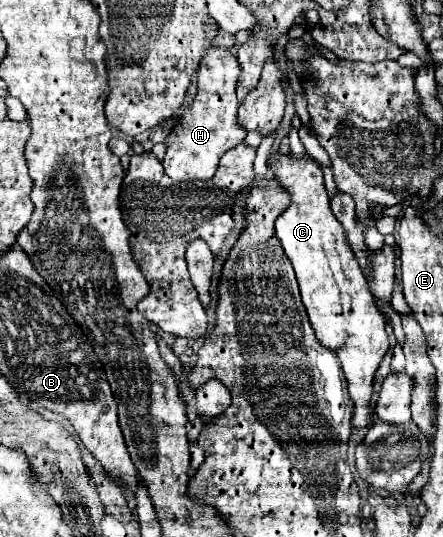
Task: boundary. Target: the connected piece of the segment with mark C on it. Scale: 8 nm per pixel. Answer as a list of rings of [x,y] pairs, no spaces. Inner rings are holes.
[[[276,155],[274,175],[288,187],[292,203],[280,219],[276,219],[276,235],[294,265],[296,279],[300,285],[302,303],[316,331],[316,339],[322,347],[334,351],[340,359],[348,395],[354,403],[352,429],[366,429],[372,425],[372,395],[374,395],[374,375],[380,367],[382,357],[390,349],[390,339],[386,333],[386,319],[376,309],[370,287],[346,245],[344,229],[340,221],[332,215],[330,197],[324,187],[322,169],[310,159],[296,159],[294,155]]]

